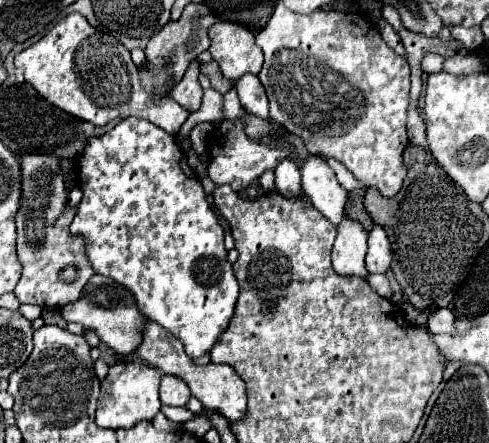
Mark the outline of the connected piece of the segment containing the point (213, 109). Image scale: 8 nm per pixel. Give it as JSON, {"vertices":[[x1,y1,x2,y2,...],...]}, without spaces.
{"vertices":[[209,88,209,90,205,90,205,94,203,94,203,104,201,104,201,108,199,108,197,112,193,112,193,114,185,120,185,124,181,126,179,138,181,138,181,142,185,142,185,140,189,138,191,128,193,128,197,122,221,122,221,120,223,120,223,96,221,96,217,90]]}

